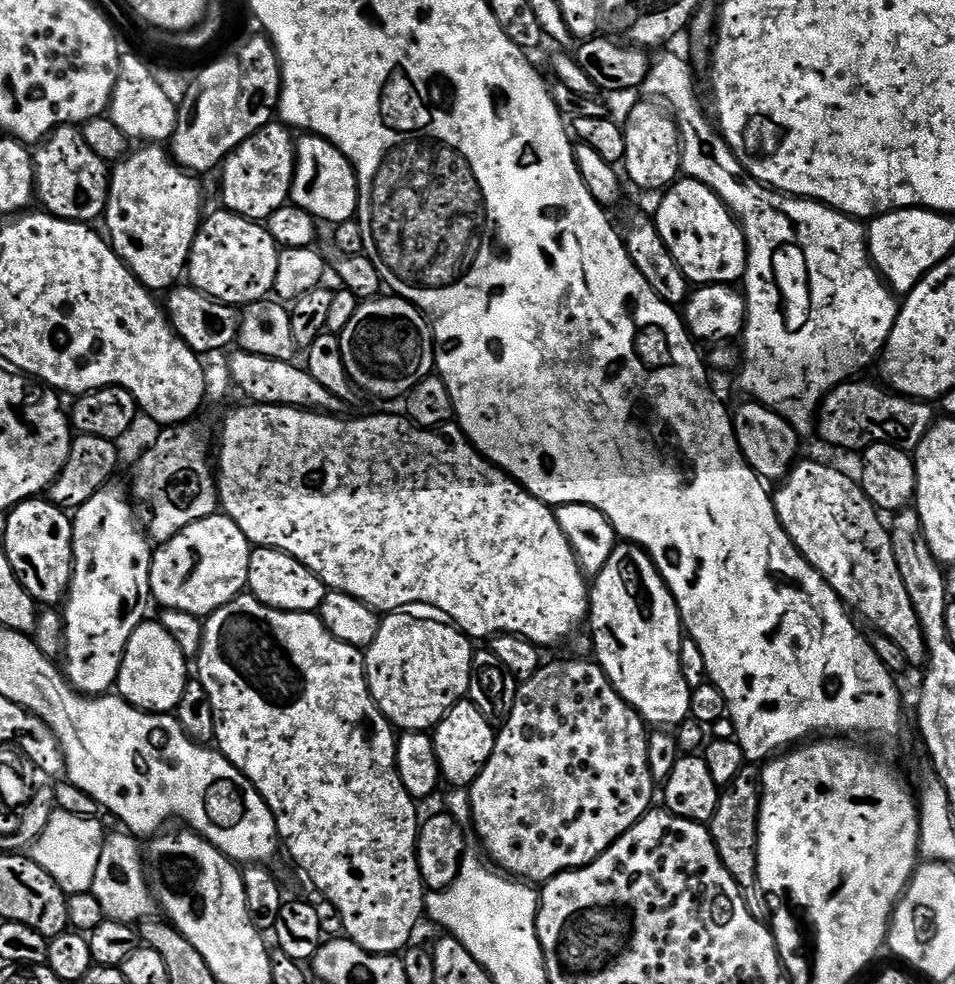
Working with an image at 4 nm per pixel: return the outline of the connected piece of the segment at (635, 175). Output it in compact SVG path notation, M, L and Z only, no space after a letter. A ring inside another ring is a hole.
M644 102L648 104L636 104L632 108L632 113L628 116L628 121L623 121L622 127L624 129L624 137L626 138L626 154L622 161L622 168L628 171L628 176L640 188L660 188L659 190L667 189L669 186L676 183L678 177L681 175L682 169L680 166L680 134L676 131L676 121L667 111L659 112L657 105L652 102Z

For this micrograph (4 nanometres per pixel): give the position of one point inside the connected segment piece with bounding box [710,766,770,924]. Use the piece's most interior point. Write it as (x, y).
(734, 825)

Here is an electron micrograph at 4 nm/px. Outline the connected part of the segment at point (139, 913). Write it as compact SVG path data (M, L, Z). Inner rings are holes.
M119 831L113 836L112 833L105 835L102 858L98 858L98 870L94 874L91 892L94 894L94 898L98 898L98 903L102 905L107 919L135 925L153 915L154 901L152 890L148 886L146 860L142 855L141 845L140 848L136 845L139 844L137 837L127 831Z

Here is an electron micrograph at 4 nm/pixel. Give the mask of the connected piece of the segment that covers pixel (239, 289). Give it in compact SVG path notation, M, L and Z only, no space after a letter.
M219 210L213 216L205 215L202 223L192 237L192 249L188 251L186 276L189 276L191 287L205 292L210 298L221 300L223 304L247 306L265 299L272 292L274 274L278 274L278 254L280 248L271 237L263 223L256 223L234 212Z

